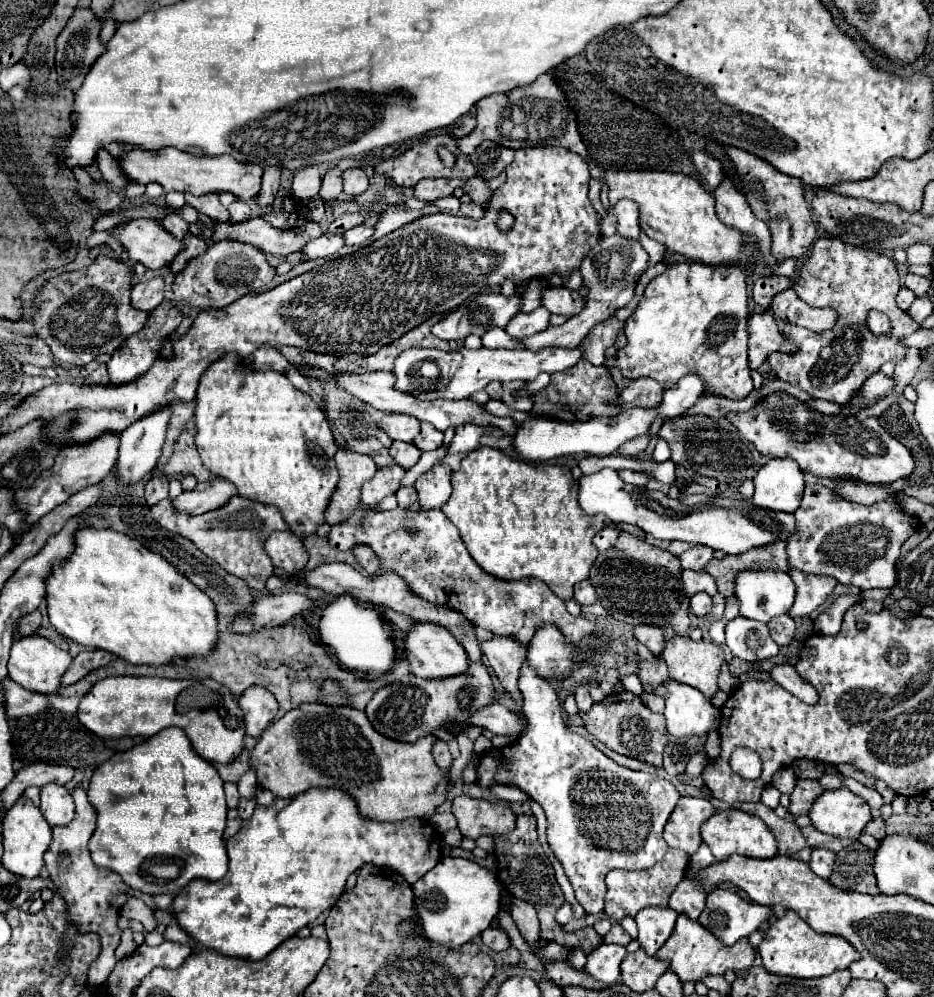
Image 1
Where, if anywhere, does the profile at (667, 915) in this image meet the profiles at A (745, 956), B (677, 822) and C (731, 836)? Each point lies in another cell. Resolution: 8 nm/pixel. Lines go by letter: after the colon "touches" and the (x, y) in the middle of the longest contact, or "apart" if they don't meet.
A: touches (674, 924)
B: apart
C: apart

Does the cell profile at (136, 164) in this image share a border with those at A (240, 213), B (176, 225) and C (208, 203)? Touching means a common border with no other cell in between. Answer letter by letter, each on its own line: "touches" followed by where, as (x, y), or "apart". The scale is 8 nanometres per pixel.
A: touches (243, 199)
B: apart
C: touches (201, 194)

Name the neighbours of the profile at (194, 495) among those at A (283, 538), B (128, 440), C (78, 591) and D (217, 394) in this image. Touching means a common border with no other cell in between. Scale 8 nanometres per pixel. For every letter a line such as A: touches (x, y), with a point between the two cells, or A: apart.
A: apart
B: apart
C: apart
D: touches (228, 481)

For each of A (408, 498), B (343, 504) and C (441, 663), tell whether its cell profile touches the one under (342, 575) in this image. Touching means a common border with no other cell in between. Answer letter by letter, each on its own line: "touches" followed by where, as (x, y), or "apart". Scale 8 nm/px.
A: apart
B: apart
C: touches (443, 627)

